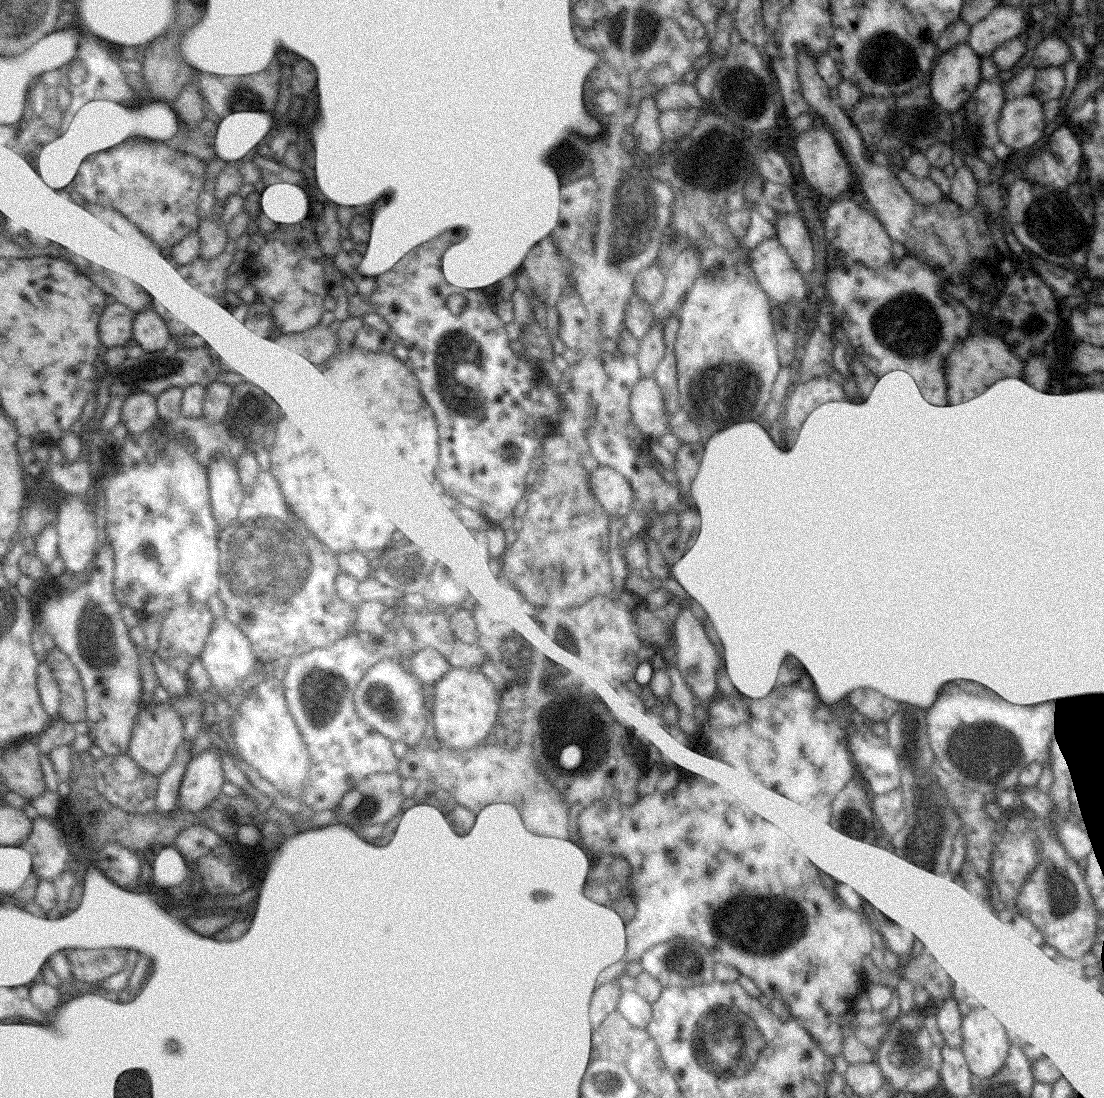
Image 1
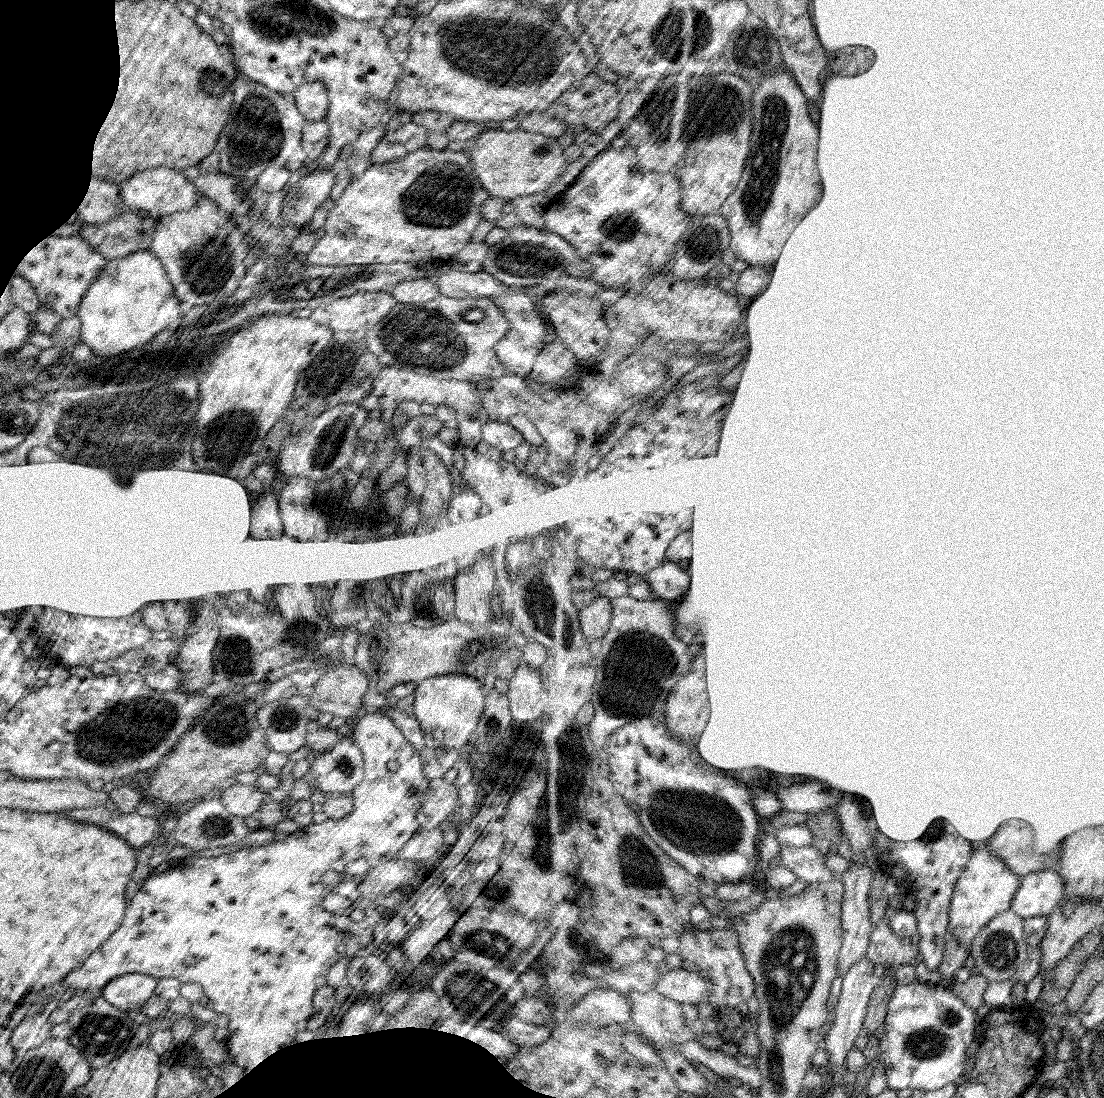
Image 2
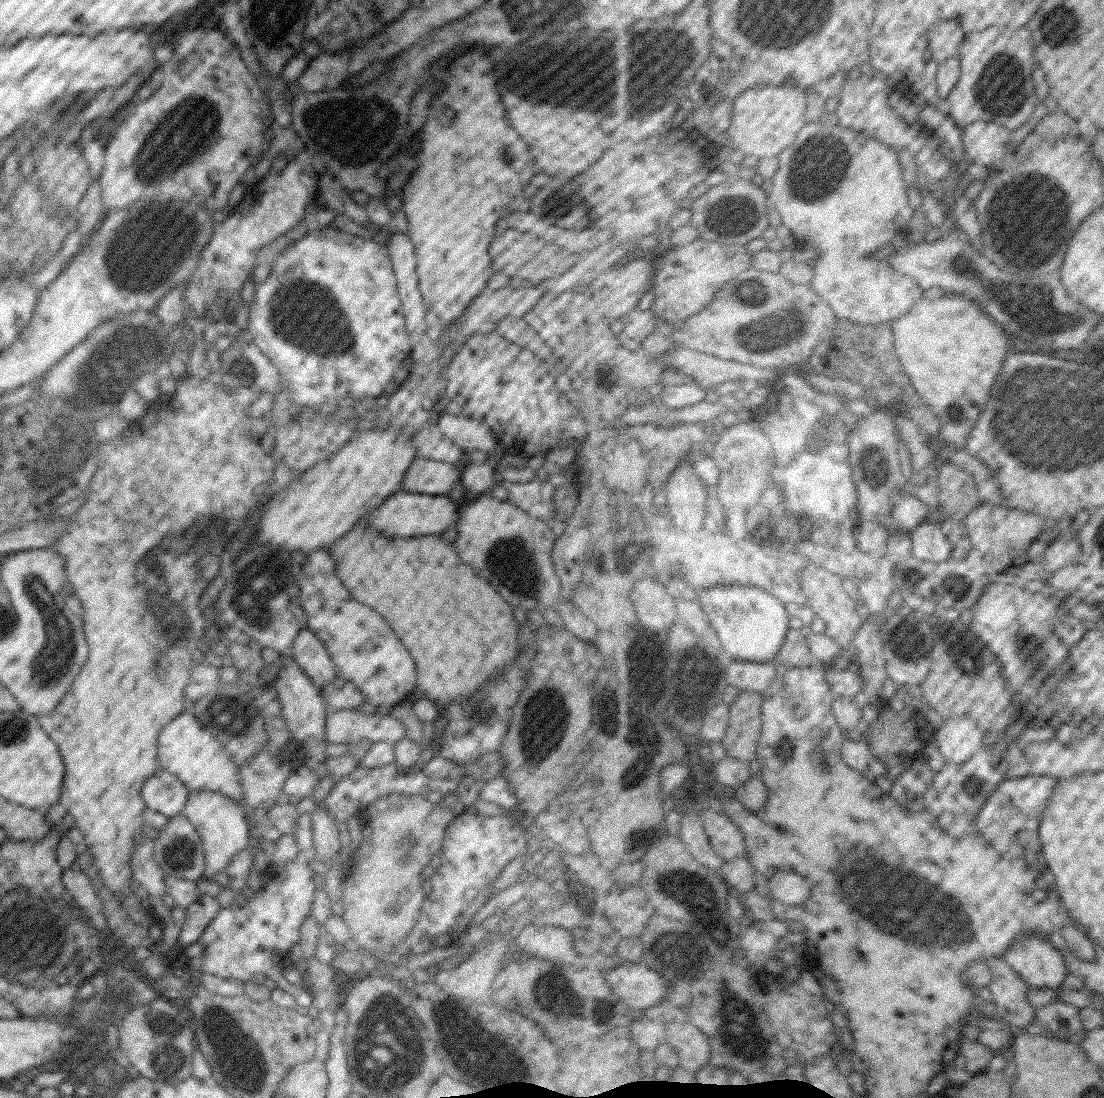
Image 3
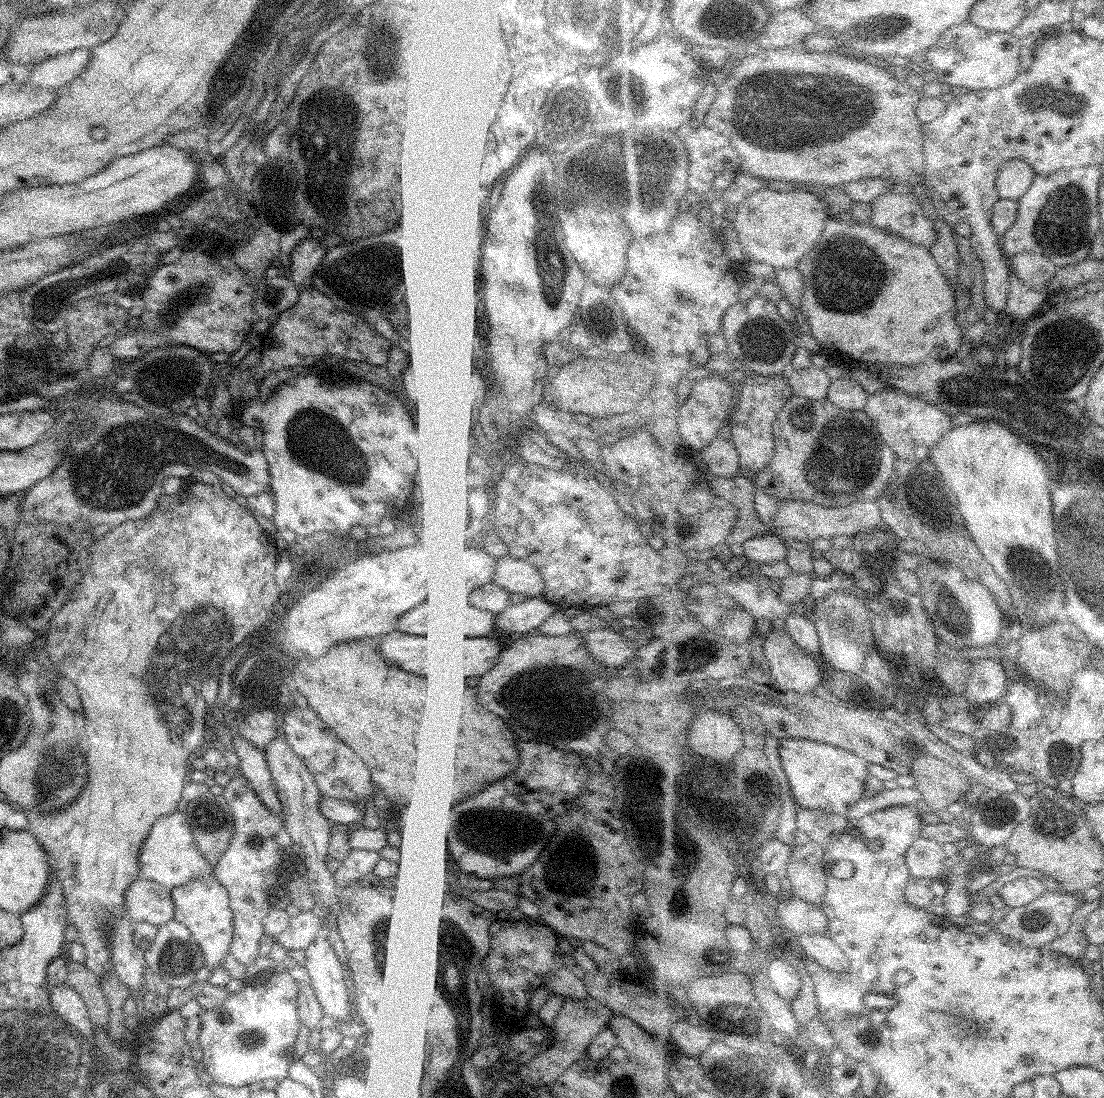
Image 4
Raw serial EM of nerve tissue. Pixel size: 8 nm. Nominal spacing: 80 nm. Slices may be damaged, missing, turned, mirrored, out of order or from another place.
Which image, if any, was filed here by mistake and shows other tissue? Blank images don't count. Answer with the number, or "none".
1

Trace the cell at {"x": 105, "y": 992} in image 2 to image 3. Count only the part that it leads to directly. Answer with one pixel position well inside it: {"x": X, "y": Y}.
{"x": 1041, "y": 965}

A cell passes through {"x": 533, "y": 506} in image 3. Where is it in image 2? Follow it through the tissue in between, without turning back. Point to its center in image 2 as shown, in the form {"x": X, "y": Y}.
{"x": 595, "y": 621}

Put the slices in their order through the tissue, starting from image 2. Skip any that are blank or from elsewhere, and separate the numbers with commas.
2, 4, 3

